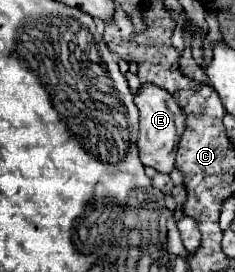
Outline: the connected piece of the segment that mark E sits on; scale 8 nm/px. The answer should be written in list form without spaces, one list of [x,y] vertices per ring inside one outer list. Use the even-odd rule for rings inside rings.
[[[144,82],[138,92],[134,94],[134,102],[140,110],[140,136],[138,136],[138,146],[140,146],[140,154],[142,154],[142,162],[146,166],[156,168],[158,172],[166,172],[170,174],[174,168],[174,160],[176,160],[176,148],[184,130],[184,114],[180,110],[180,106],[174,102],[174,98],[150,84]]]

